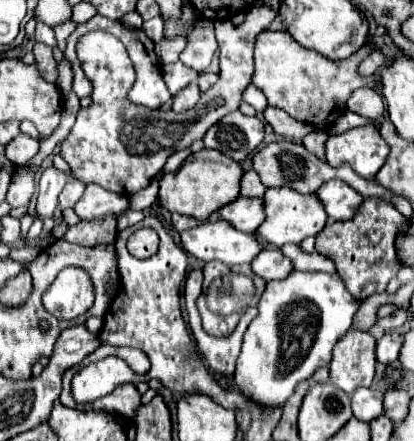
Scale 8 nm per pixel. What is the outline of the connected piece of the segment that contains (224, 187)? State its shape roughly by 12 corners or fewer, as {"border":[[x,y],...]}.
{"border":[[190,154],[158,180],[168,212],[206,220],[238,198],[238,162]]}

